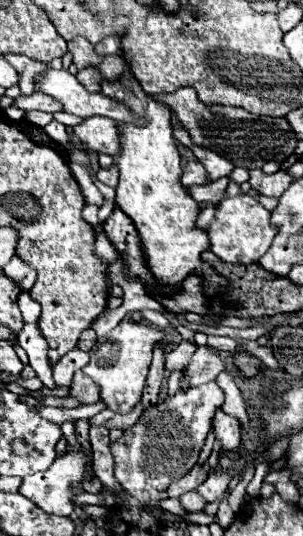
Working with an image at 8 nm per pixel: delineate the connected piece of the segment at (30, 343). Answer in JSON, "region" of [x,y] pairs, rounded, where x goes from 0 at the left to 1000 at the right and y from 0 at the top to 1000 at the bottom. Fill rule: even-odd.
{"region":[[[112,603],[79,606],[79,614],[59,621],[59,640],[92,659],[99,685],[119,692],[132,711],[165,726],[185,722],[178,711],[172,711],[172,688],[165,688],[165,674],[158,674],[165,644],[152,640],[152,632],[139,632],[139,621],[125,618],[125,606],[112,606]]]}

